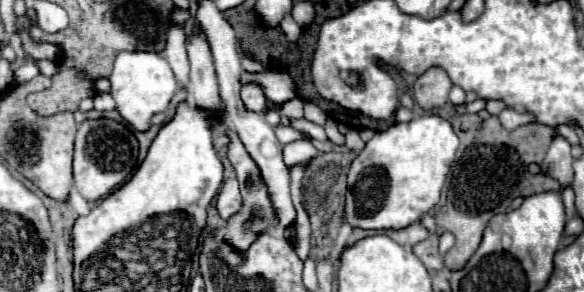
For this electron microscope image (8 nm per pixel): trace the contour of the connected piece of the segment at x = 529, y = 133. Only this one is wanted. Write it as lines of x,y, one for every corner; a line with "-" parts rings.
489,116
487,120
483,120
475,142
463,152
461,160
455,166
453,184
449,188
445,206
439,208
435,214
437,234
443,234
447,230
455,236
455,246
445,254
445,266
449,270
461,270
467,264
481,242
487,222
495,214
505,212
517,196
531,196
559,188
553,178
543,174
531,176
527,170
531,162
543,162
545,152
555,136
557,130
549,126
525,124
515,130
505,130
499,124
497,116

